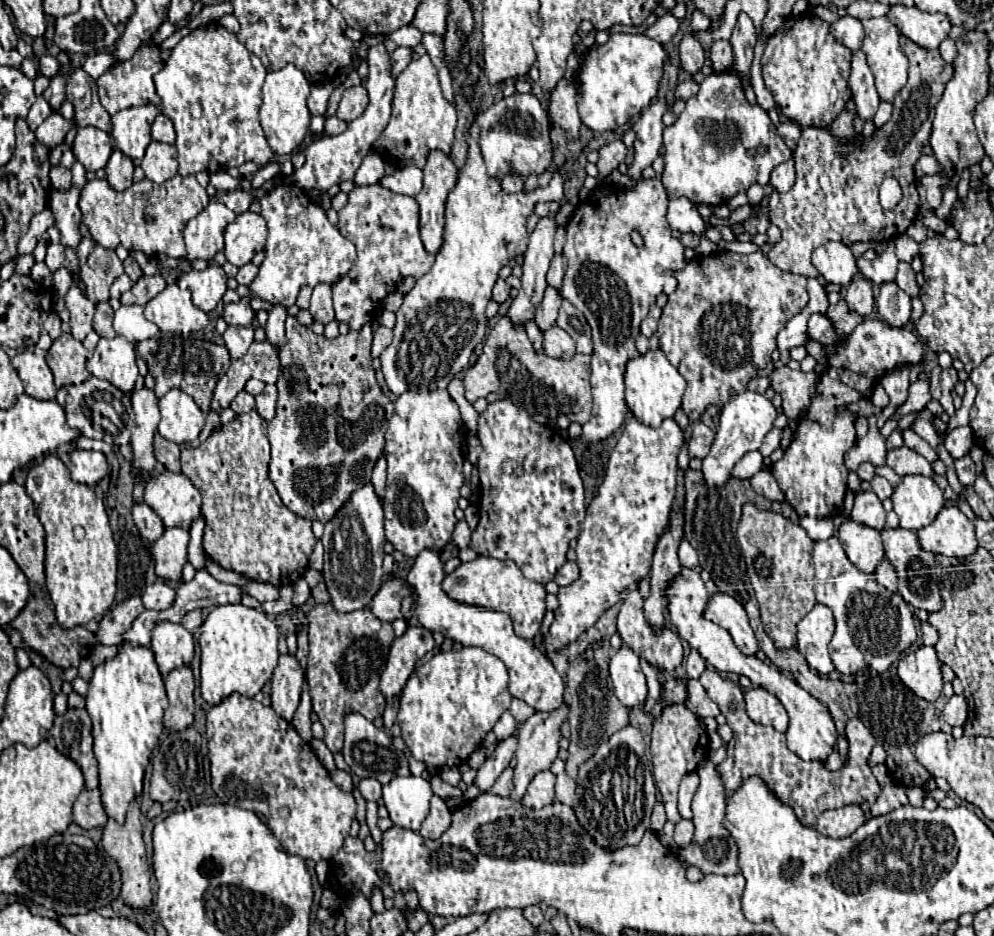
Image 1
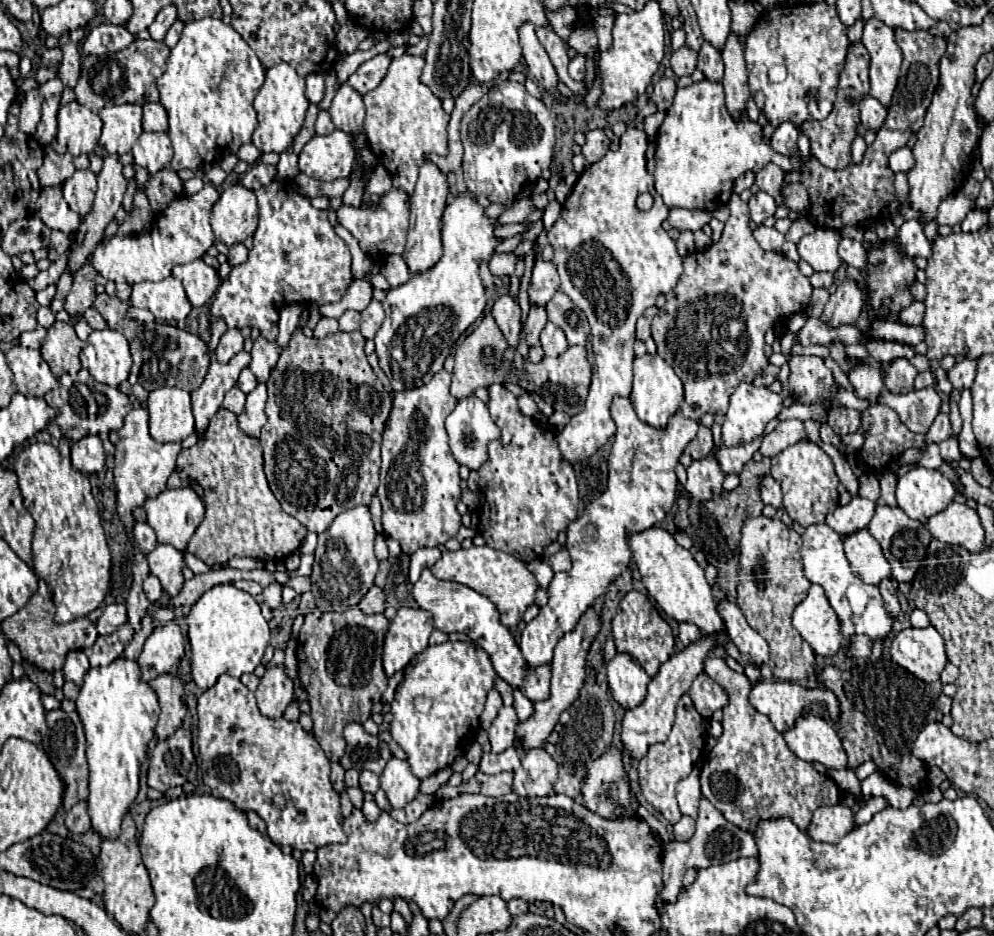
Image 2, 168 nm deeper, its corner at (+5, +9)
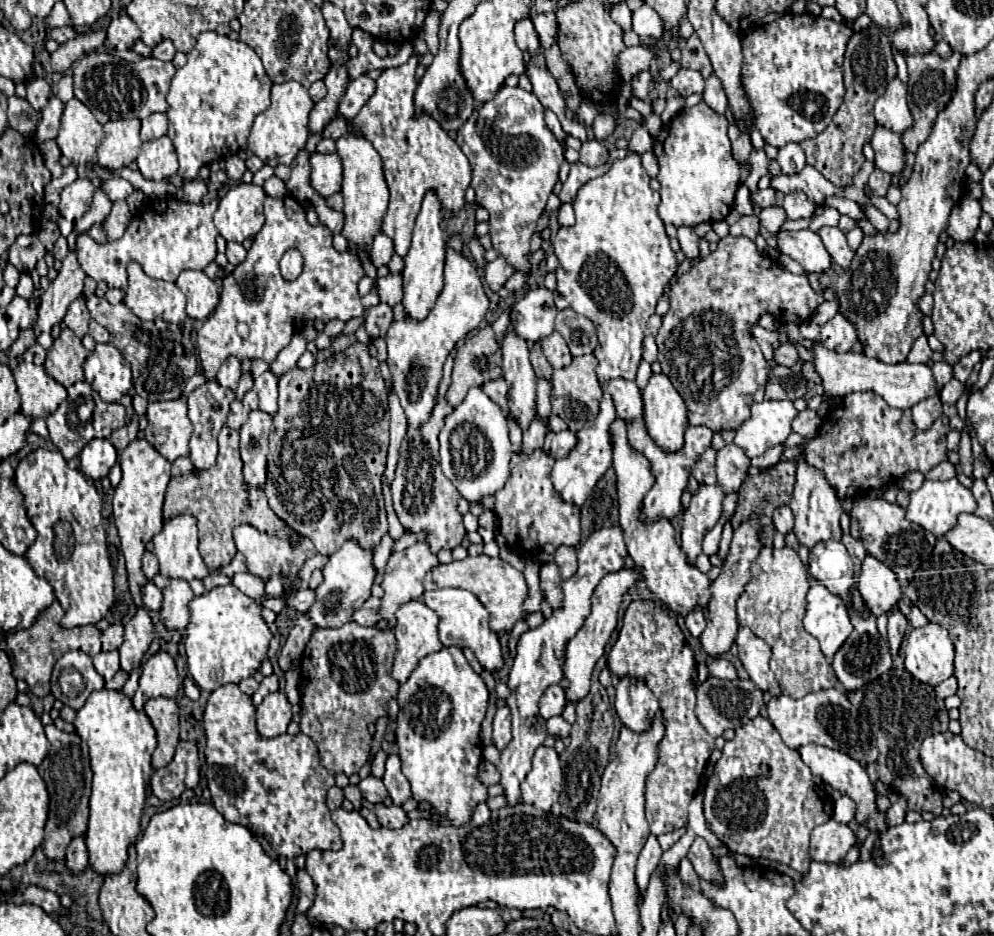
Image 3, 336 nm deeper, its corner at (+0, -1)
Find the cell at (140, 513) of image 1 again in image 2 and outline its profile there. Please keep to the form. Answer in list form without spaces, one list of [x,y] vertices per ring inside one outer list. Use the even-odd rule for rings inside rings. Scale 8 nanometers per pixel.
[[[135,520],[135,524],[133,524],[133,536],[135,536],[137,546],[139,546],[139,550],[141,550],[143,554],[151,552],[151,550],[157,546],[157,536],[155,536],[153,528],[151,528],[147,522]]]

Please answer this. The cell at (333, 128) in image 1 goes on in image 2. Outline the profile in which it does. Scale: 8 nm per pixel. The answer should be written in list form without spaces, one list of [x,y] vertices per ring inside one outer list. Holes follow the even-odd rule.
[[[321,110],[317,116],[317,122],[315,122],[315,134],[329,134],[333,130],[335,130],[335,124],[333,124],[329,112]]]

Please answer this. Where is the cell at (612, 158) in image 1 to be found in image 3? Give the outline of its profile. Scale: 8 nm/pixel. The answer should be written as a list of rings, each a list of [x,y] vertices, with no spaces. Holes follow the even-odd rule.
[[[592,140],[592,142],[584,142],[582,148],[580,148],[580,162],[590,166],[590,168],[596,168],[604,162],[608,162],[608,150],[602,142],[598,140]]]

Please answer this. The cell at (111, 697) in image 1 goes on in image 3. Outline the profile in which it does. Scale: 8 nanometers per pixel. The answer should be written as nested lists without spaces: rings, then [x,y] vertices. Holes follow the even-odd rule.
[[[106,688],[92,692],[84,708],[76,712],[74,728],[76,728],[76,734],[88,744],[90,766],[94,772],[92,796],[90,796],[90,820],[88,820],[88,832],[86,832],[90,868],[102,876],[118,874],[118,870],[126,866],[128,846],[134,844],[140,834],[140,816],[146,804],[146,786],[148,786],[148,778],[154,772],[150,766],[150,758],[156,748],[156,730],[144,714],[132,708],[132,702],[128,696],[124,696],[122,692],[106,690]]]

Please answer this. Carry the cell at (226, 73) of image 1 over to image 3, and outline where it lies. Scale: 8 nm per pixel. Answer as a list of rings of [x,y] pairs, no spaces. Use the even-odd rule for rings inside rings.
[[[202,32],[192,52],[188,52],[186,66],[176,70],[168,92],[168,138],[174,142],[178,154],[178,176],[182,176],[184,180],[194,180],[198,178],[202,166],[214,160],[224,160],[244,150],[256,114],[264,112],[270,106],[270,86],[272,82],[264,72],[262,60],[248,44],[230,40],[228,36],[220,36],[216,32]]]

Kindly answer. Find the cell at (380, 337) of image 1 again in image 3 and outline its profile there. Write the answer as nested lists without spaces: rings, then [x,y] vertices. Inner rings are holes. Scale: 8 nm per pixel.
[[[376,304],[366,310],[366,332],[370,338],[376,336],[386,336],[388,328],[392,324],[392,308],[386,304]]]

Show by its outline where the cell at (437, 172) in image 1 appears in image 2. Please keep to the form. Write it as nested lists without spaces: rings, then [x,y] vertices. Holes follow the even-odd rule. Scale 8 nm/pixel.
[[[427,160],[419,170],[419,180],[411,196],[411,224],[409,224],[407,246],[403,252],[403,258],[413,274],[425,272],[441,258],[441,214],[447,202],[447,194],[449,194],[449,186],[445,172],[439,170],[439,166],[433,164],[431,160]]]

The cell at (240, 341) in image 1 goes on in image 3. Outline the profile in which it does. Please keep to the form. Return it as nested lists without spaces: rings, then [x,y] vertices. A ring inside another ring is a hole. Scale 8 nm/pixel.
[[[228,358],[218,374],[216,374],[216,382],[224,388],[230,388],[230,390],[236,390],[238,386],[238,380],[240,380],[240,360],[238,358]]]

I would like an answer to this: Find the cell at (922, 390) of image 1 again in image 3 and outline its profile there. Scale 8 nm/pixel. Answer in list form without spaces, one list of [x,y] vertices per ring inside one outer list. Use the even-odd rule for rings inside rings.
[[[934,362],[932,366],[932,372],[934,372],[934,378],[936,382],[942,386],[942,384],[948,384],[952,380],[952,366],[948,362]]]

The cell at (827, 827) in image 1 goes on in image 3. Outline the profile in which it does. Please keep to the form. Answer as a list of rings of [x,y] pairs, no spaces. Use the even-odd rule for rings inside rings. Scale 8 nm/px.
[[[828,820],[820,824],[810,834],[810,858],[816,862],[842,862],[846,852],[854,846],[856,836],[846,824],[838,824],[836,820]]]

